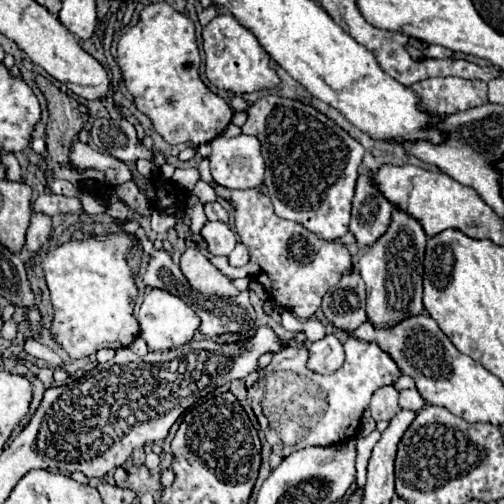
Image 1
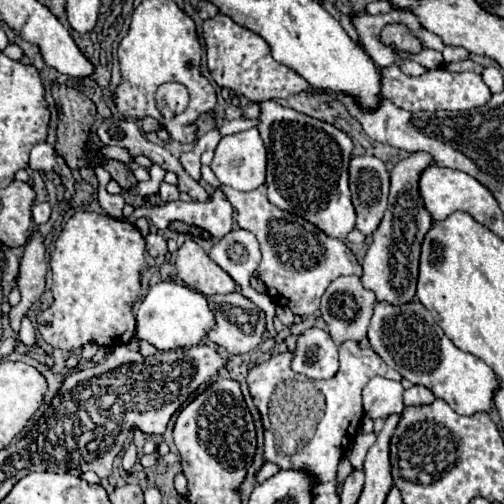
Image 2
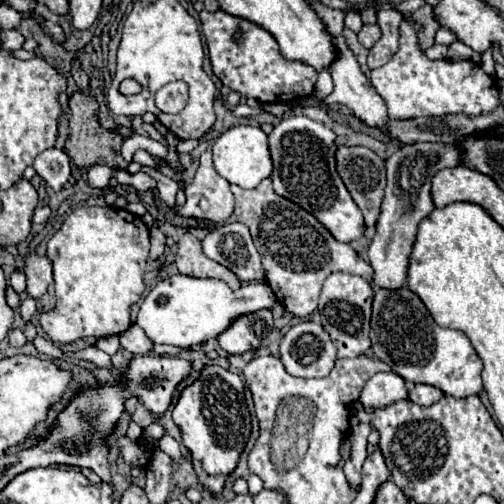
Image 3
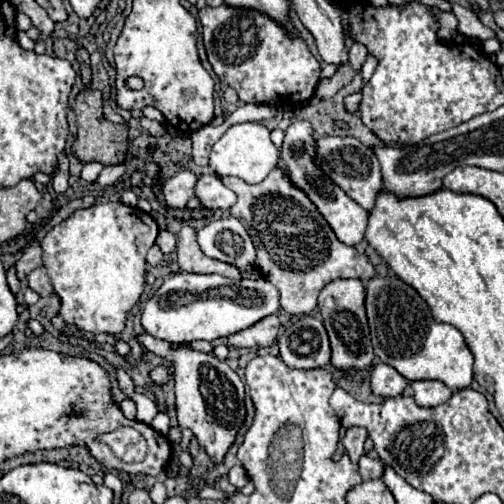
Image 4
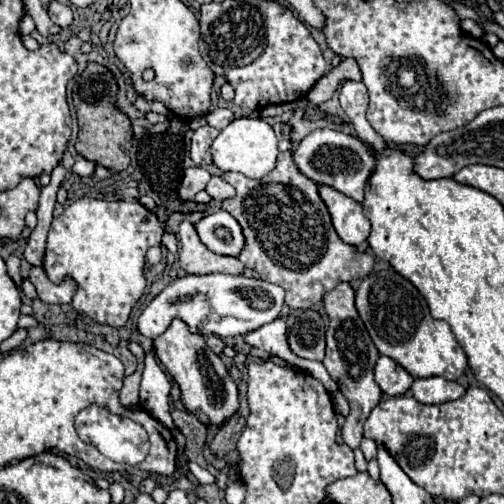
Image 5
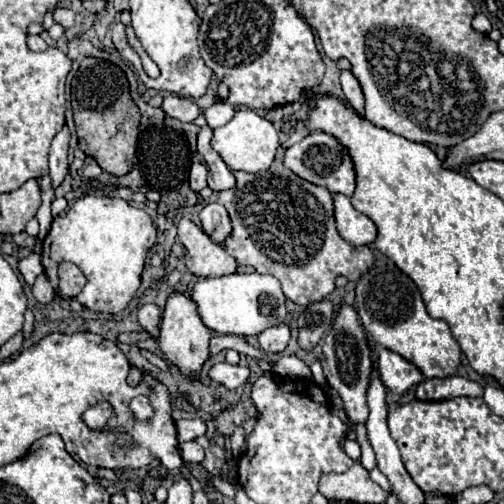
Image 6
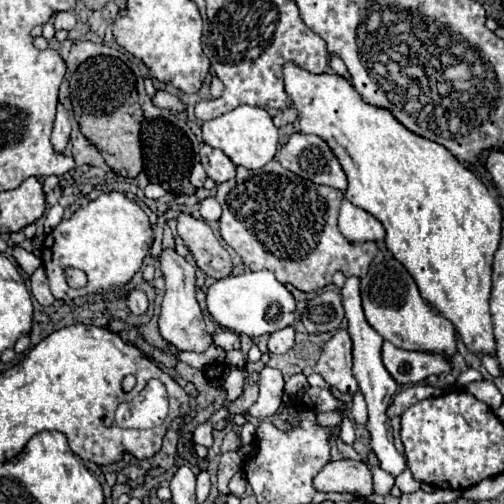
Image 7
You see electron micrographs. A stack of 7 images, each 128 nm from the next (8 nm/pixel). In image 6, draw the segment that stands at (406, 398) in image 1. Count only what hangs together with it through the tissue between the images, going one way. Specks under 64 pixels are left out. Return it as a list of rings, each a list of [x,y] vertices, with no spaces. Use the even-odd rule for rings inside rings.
[[[446,376],[446,378],[428,378],[418,384],[416,398],[418,400],[448,400],[456,396],[482,396],[484,388],[462,376]]]

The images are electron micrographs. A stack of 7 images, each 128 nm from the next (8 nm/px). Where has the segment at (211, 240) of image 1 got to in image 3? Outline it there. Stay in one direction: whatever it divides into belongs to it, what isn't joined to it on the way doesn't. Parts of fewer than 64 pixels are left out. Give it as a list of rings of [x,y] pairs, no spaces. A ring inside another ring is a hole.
[[[204,150],[200,154],[200,166],[194,174],[192,184],[186,186],[184,192],[186,204],[174,208],[180,216],[194,216],[224,224],[234,210],[234,196],[230,192],[230,184],[214,170],[210,150]]]

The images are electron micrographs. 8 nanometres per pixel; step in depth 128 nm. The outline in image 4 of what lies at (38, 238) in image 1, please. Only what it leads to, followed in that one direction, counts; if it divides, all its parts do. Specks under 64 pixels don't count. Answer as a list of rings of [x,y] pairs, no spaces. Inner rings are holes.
[[[36,268],[34,272],[30,272],[28,274],[28,284],[40,296],[50,296],[54,292],[54,288],[50,284],[50,278],[48,278],[48,274],[46,274],[44,268]]]

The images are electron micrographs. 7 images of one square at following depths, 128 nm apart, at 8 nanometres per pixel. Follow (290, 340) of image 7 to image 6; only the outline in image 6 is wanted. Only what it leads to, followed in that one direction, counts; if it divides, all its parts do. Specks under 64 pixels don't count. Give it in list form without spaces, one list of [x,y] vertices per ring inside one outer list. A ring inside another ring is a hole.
[[[286,324],[268,328],[258,336],[258,340],[260,340],[260,348],[266,352],[284,352],[290,340],[290,328]]]

